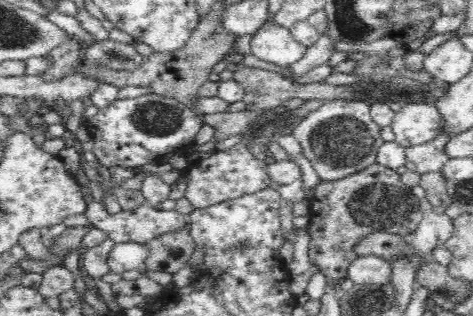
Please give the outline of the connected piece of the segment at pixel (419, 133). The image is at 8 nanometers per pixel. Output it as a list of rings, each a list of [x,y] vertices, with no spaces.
[[[408,102],[392,121],[395,143],[404,148],[429,143],[439,137],[442,117],[431,102]]]

